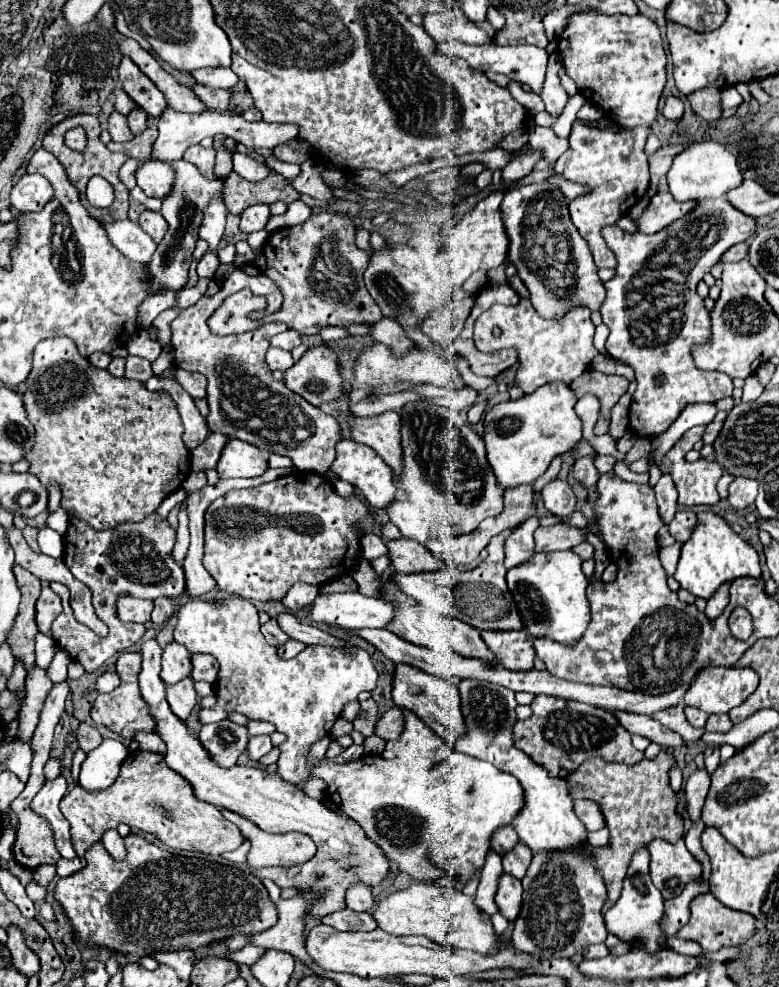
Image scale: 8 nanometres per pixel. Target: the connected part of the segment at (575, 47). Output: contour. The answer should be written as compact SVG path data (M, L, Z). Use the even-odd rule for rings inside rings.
M579 11L569 15L567 27L559 37L559 57L563 61L563 67L567 75L575 81L579 93L589 101L595 103L603 109L603 113L627 127L639 127L647 125L651 127L659 115L659 99L665 87L665 51L663 51L663 41L659 27L645 15L601 15L599 11Z

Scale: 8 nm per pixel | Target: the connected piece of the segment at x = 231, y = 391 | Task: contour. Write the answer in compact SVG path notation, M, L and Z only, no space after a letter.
M251 263L235 267L235 271L223 279L219 293L203 295L195 305L183 309L171 321L171 347L175 349L175 365L185 371L203 373L207 377L207 425L211 431L221 431L227 437L247 441L267 453L287 455L295 461L293 465L297 469L323 475L335 459L335 443L341 439L339 423L319 407L313 407L301 399L301 395L289 391L285 383L275 381L265 363L269 339L285 331L287 325L267 323L255 331L227 337L217 337L207 327L207 319L229 295L229 291L239 291L239 275L263 275L263 271Z

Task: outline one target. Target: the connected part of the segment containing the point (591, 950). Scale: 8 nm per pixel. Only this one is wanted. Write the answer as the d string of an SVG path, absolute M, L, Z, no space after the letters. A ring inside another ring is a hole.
M604 943L592 945L592 946L588 947L583 953L583 956L586 959L603 958L608 955L610 955L610 952Z

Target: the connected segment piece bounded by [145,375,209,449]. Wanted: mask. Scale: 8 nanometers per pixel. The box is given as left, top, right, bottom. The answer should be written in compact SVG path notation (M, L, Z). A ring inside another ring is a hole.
M151 375L147 379L145 387L149 391L169 391L171 393L171 397L173 397L177 409L179 409L183 427L185 427L183 441L189 449L195 449L209 435L207 425L205 425L205 417L201 417L201 413L197 411L197 407L193 403L193 397L181 387L179 381L167 379L167 377L161 377L161 375Z

